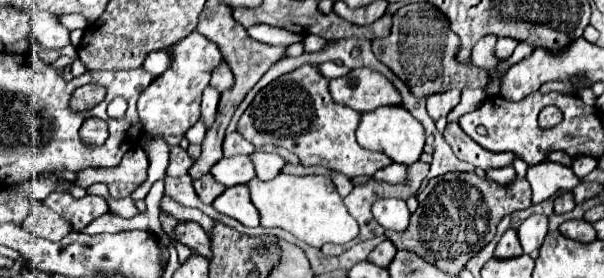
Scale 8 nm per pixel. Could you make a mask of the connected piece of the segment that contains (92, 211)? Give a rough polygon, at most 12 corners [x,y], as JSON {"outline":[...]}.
{"outline":[[57,189],[37,204],[67,218],[73,230],[83,230],[109,212],[100,196],[73,198]]}

